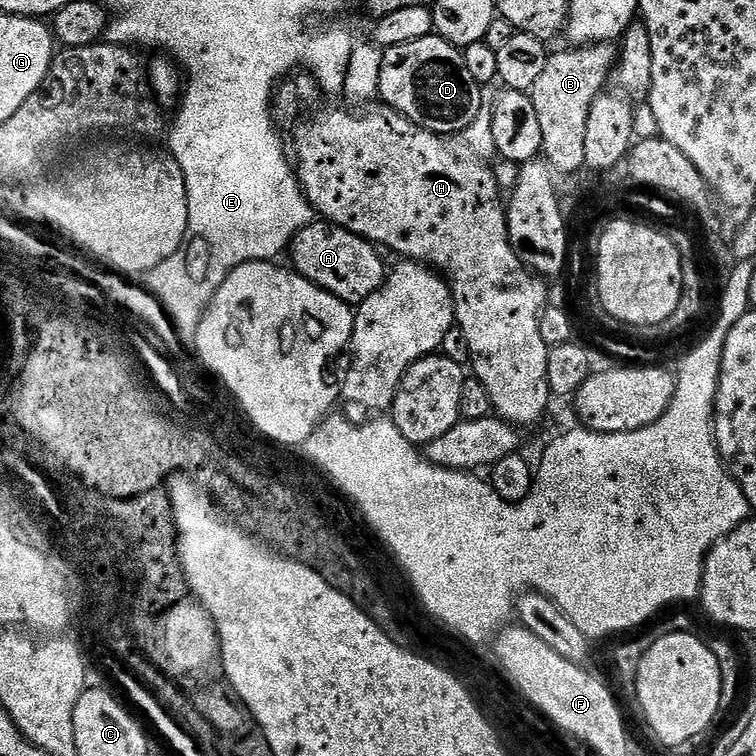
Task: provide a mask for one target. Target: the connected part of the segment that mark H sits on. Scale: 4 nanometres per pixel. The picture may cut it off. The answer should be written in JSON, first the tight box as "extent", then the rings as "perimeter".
{"extent":[272,74,550,426],"perimeter":[[[310,74],[289,75],[274,92],[272,119],[290,145],[290,156],[294,161],[296,178],[300,181],[300,188],[304,191],[304,197],[312,204],[313,213],[319,214],[329,224],[337,224],[354,234],[358,234],[362,239],[370,241],[371,244],[377,245],[381,249],[389,248],[390,251],[397,252],[400,258],[404,260],[414,260],[439,270],[444,279],[447,280],[448,287],[452,290],[452,303],[456,305],[455,323],[462,330],[462,334],[466,334],[466,339],[470,342],[471,371],[473,368],[476,371],[473,372],[475,379],[480,380],[482,386],[486,386],[486,394],[490,394],[493,413],[499,416],[501,420],[507,420],[509,424],[517,426],[538,423],[548,408],[548,400],[550,401],[548,379],[546,378],[549,348],[546,346],[546,342],[542,342],[542,330],[540,329],[540,313],[544,311],[550,297],[548,297],[548,288],[544,285],[547,283],[525,268],[508,240],[508,218],[505,205],[502,203],[502,196],[500,200],[500,188],[496,185],[495,174],[488,169],[487,163],[475,158],[463,160],[462,157],[455,156],[444,145],[447,143],[435,132],[428,132],[424,128],[419,128],[414,122],[406,119],[402,113],[395,112],[392,108],[368,106],[365,107],[368,108],[365,112],[347,112],[346,109],[335,108],[334,105],[327,104],[327,102],[332,103],[326,99],[326,94]]]}

